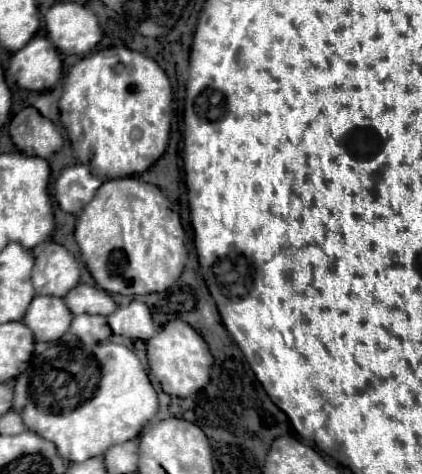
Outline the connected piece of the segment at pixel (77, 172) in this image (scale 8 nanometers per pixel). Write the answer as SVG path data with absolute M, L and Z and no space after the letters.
M74 164L66 166L54 182L54 198L58 206L68 214L80 214L80 210L94 198L100 188L102 178L98 178L90 166Z

